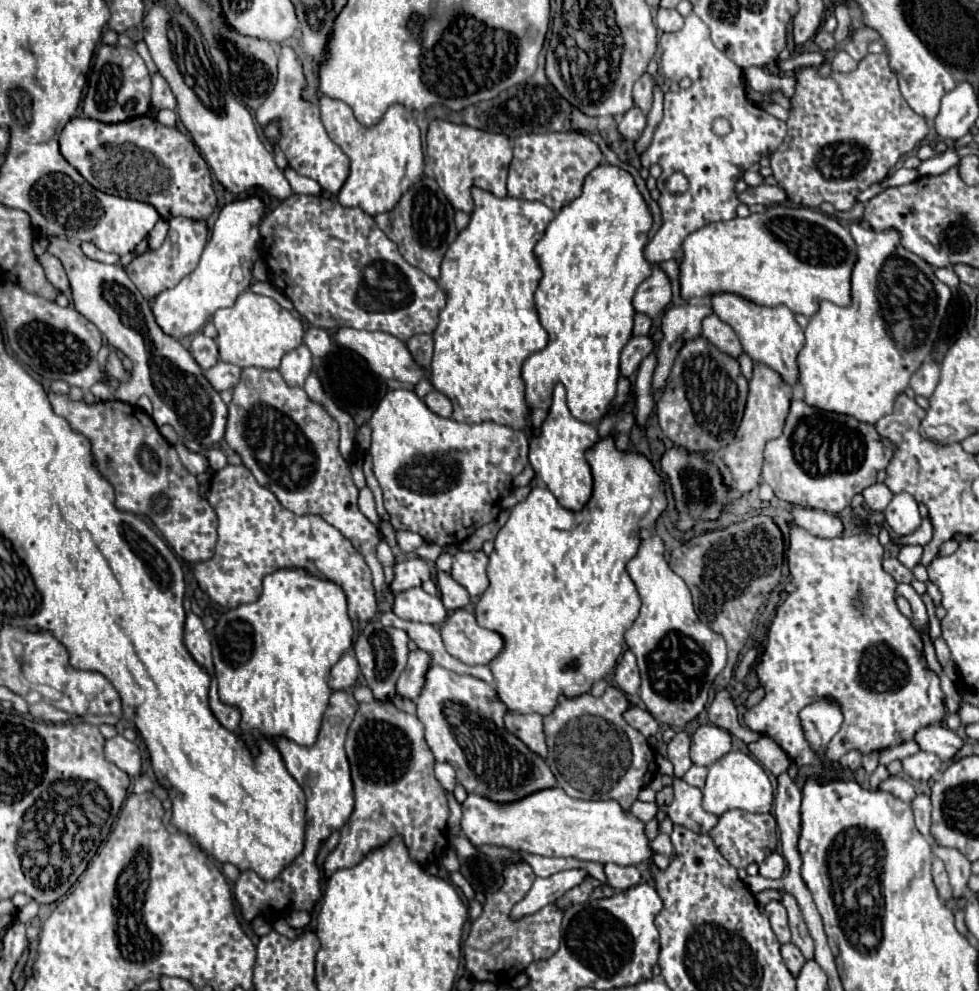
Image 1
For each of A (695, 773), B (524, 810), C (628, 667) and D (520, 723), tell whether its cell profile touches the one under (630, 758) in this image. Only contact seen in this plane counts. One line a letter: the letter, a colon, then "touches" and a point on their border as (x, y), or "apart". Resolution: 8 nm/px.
A: apart
B: touches (593, 799)
C: touches (622, 690)
D: touches (545, 737)

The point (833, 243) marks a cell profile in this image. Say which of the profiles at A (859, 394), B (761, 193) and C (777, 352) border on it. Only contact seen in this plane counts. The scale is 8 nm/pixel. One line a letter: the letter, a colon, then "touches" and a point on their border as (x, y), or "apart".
A: touches (850, 280)
B: touches (777, 204)
C: touches (754, 301)

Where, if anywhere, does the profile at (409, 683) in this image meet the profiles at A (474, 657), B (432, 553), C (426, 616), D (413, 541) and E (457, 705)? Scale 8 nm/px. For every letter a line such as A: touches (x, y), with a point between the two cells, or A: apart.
A: apart
B: apart
C: apart
D: apart
E: touches (422, 681)

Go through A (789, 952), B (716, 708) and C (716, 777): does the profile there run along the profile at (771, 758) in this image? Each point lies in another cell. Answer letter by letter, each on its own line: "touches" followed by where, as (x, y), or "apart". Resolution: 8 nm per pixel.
A: apart
B: touches (754, 740)
C: touches (761, 764)

